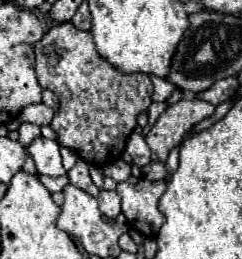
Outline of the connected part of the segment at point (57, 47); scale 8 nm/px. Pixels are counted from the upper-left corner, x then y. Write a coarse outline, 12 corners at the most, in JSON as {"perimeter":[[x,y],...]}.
{"perimeter":[[53,26],[35,72],[61,104],[61,146],[91,166],[125,150],[153,84]]}

